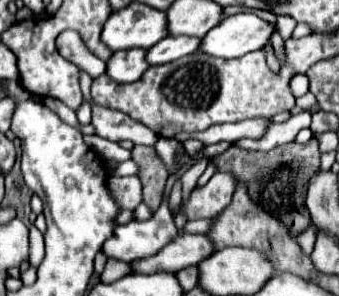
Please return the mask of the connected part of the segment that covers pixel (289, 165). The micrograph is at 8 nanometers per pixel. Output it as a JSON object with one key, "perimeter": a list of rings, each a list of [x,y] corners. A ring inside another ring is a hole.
{"perimeter":[[[312,138],[308,144],[284,144],[270,152],[248,152],[238,146],[230,146],[226,152],[212,158],[218,172],[228,172],[238,182],[246,184],[248,196],[268,214],[284,222],[292,236],[302,234],[312,226],[308,208],[304,206],[304,194],[308,194],[308,178],[320,170],[320,150],[318,140]]]}

